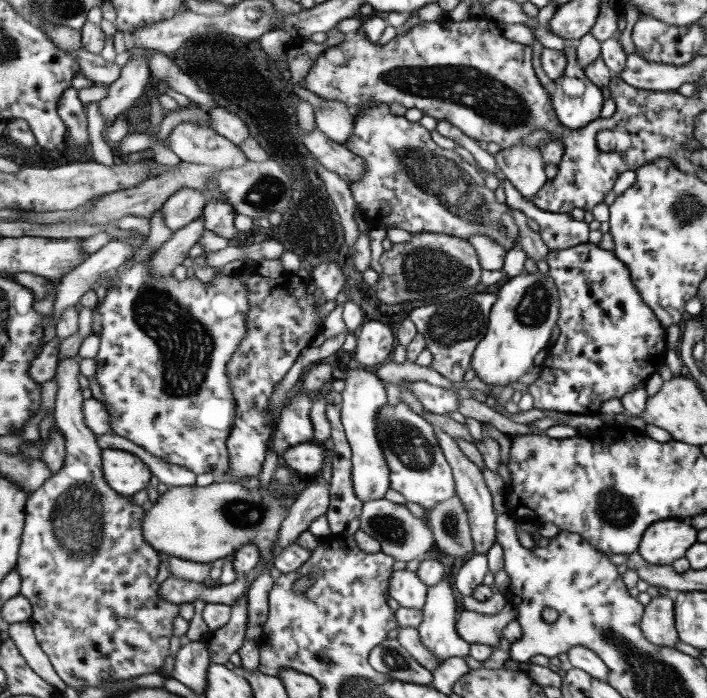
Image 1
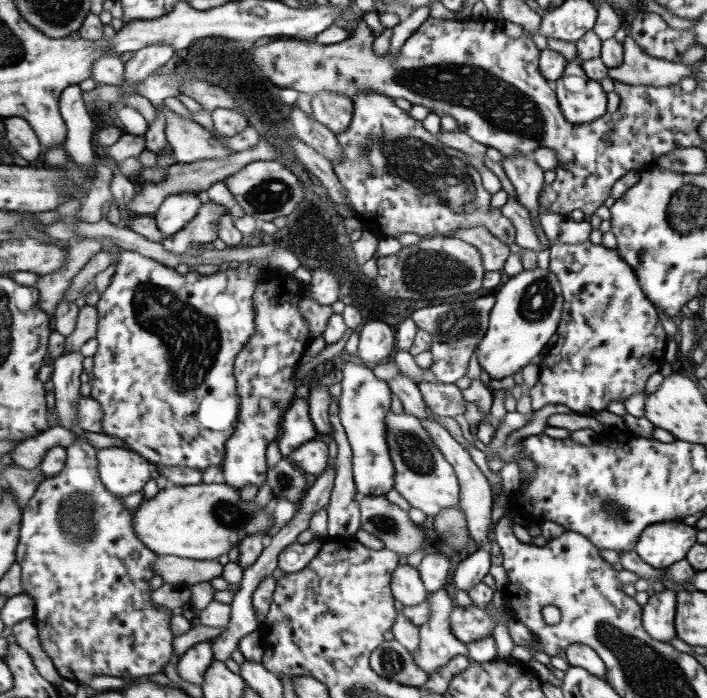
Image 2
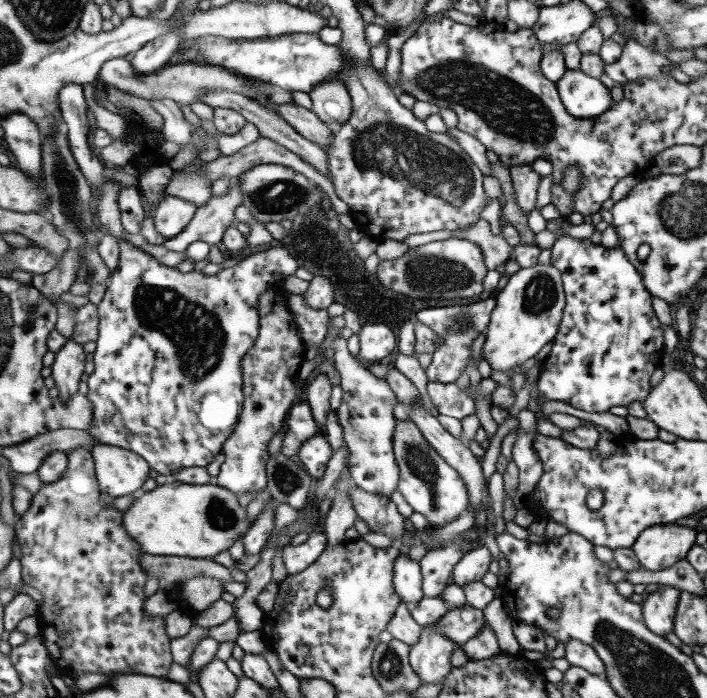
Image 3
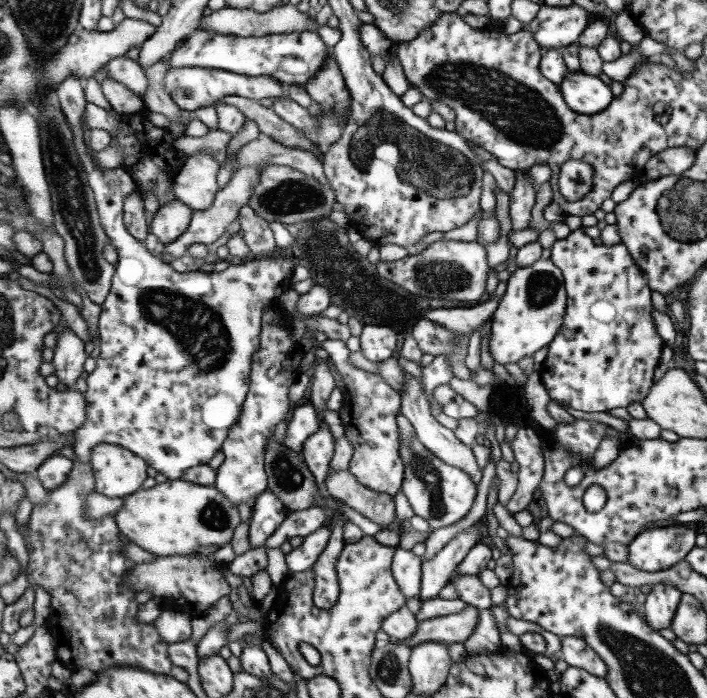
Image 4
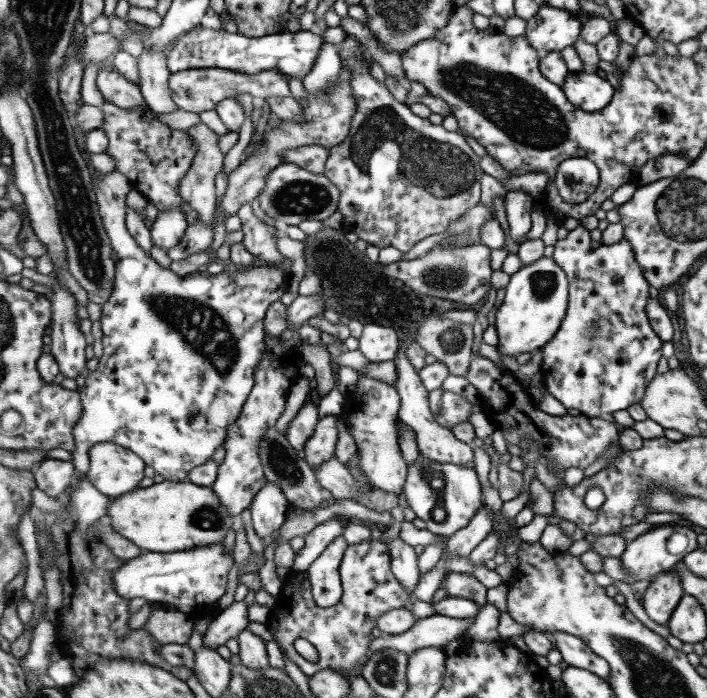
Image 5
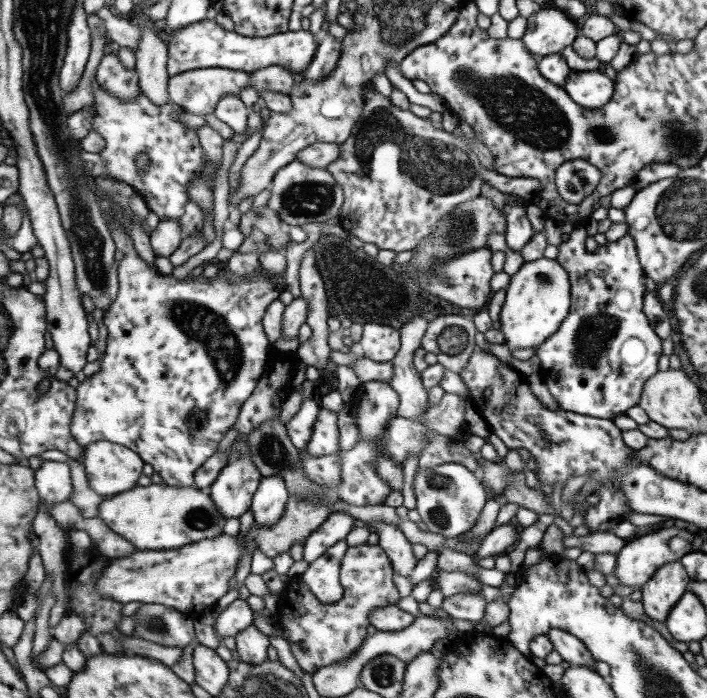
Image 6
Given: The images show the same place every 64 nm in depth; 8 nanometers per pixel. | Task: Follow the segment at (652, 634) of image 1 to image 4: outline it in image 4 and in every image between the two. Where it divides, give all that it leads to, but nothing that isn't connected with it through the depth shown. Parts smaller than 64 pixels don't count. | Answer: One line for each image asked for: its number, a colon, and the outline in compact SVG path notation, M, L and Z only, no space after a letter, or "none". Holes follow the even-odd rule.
2: M665 590L649 596L649 602L643 606L641 626L651 640L669 644L675 638L675 606L677 592Z
3: M659 586L655 592L645 596L643 606L643 624L647 630L665 638L667 632L673 632L675 610L679 604L679 594L675 588Z
4: M655 584L653 590L641 598L641 608L645 622L657 632L669 628L679 606L681 592L669 584Z

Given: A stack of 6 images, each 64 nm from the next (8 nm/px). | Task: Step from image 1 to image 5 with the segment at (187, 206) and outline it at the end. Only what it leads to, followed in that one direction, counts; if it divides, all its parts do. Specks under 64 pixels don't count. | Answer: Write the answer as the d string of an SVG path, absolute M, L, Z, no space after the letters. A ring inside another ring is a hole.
M183 210L161 212L159 218L157 218L157 222L151 224L155 246L163 248L165 252L173 250L175 246L179 246L179 242L183 240L183 236L187 236L189 226L191 224L187 220L187 212L183 212Z

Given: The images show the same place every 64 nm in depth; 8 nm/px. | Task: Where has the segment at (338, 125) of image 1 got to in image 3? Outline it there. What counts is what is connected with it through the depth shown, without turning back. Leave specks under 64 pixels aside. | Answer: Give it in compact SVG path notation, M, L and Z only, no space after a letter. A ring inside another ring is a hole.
M337 78L323 84L321 88L315 88L313 94L309 94L313 100L313 112L321 116L323 122L331 124L345 124L351 114L351 98L347 94L345 84L341 84Z

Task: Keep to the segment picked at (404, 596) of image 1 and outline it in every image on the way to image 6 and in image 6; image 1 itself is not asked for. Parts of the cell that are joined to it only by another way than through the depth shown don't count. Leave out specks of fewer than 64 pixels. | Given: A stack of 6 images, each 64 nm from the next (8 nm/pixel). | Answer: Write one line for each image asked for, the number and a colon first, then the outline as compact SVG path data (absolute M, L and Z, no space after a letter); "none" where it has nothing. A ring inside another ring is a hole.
2: M399 566L395 568L395 576L391 580L391 594L395 594L395 600L407 606L417 606L427 600L427 592L421 584L421 576L417 574L417 568L411 566Z
3: M397 554L395 560L395 594L407 606L413 606L423 600L419 562L411 562L407 554Z
4: M395 546L395 564L391 564L395 572L395 586L405 598L419 598L421 586L421 560L411 554L411 550Z
5: M393 536L393 540L387 544L387 552L391 554L391 572L395 574L397 584L403 590L413 592L413 588L417 586L419 570L417 570L417 556L413 552L411 546L403 544L397 536Z
6: M383 522L367 524L367 528L377 534L379 548L387 552L387 558L391 558L391 566L395 568L397 576L403 576L409 580L413 568L417 566L417 560L413 558L411 544L405 540L405 536L399 532L399 526L389 526Z

